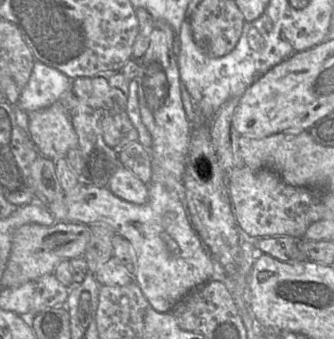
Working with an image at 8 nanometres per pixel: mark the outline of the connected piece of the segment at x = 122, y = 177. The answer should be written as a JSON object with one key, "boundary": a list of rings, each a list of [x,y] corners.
{"boundary":[[[123,166],[117,167],[107,188],[117,197],[133,204],[143,205],[149,199],[148,186]]]}

